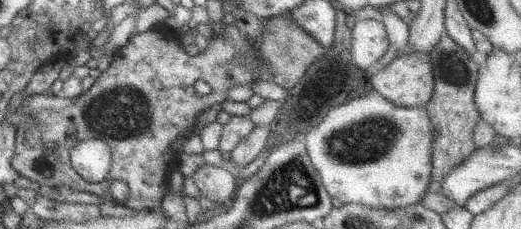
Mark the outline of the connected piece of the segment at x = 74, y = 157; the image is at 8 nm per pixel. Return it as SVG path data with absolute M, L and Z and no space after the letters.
M86 139L71 147L70 170L88 183L102 182L111 164L111 153L105 141Z

